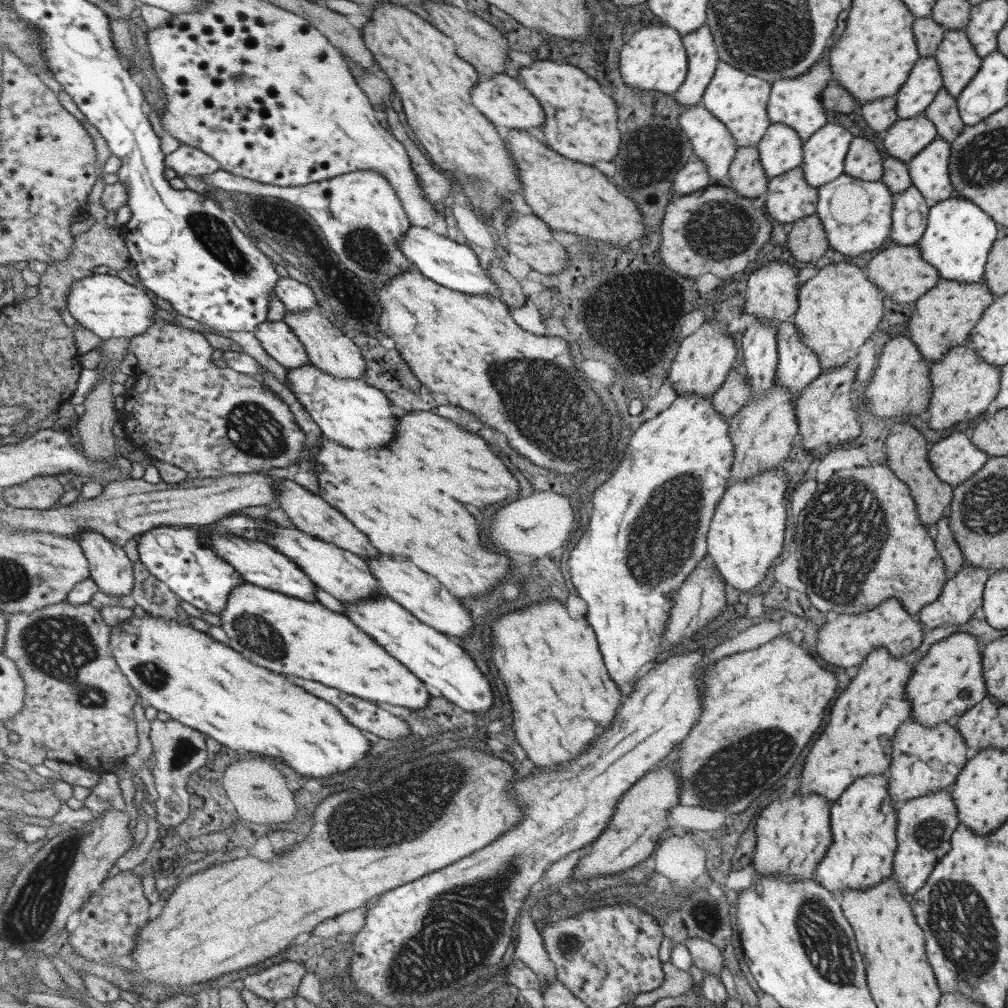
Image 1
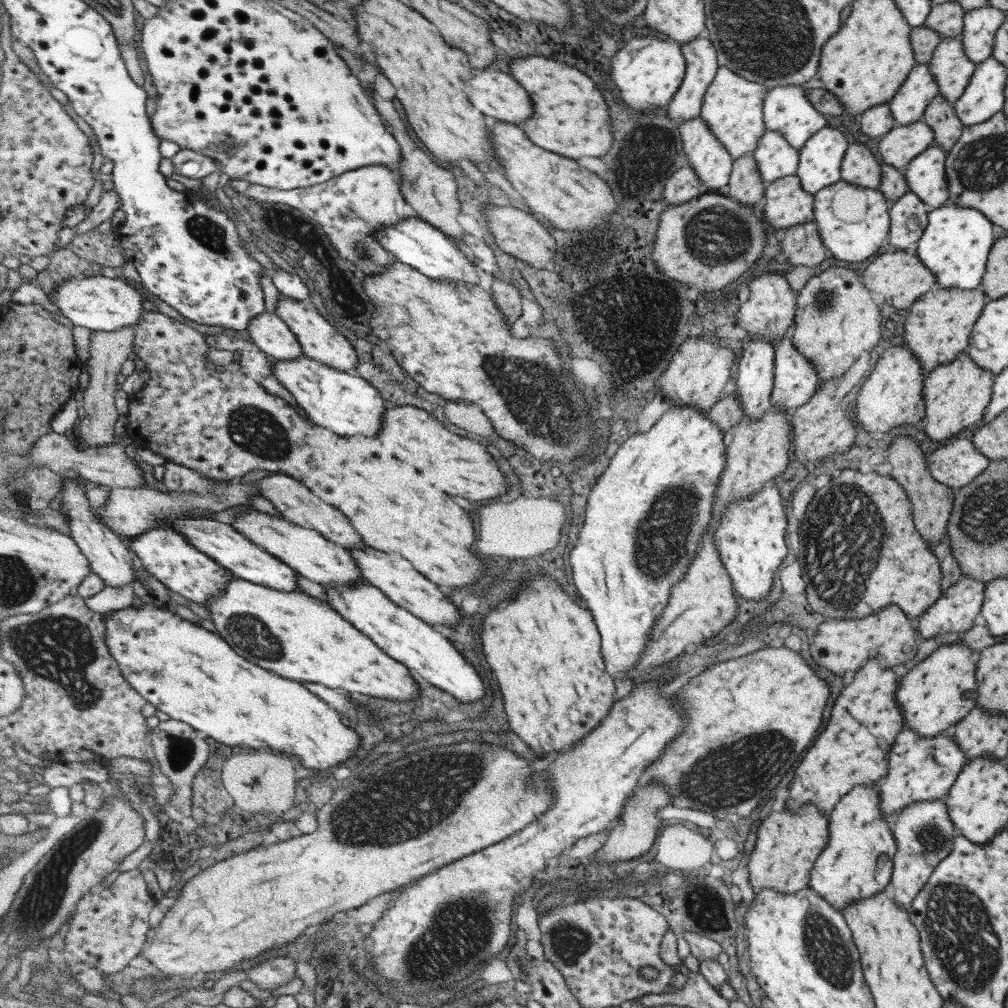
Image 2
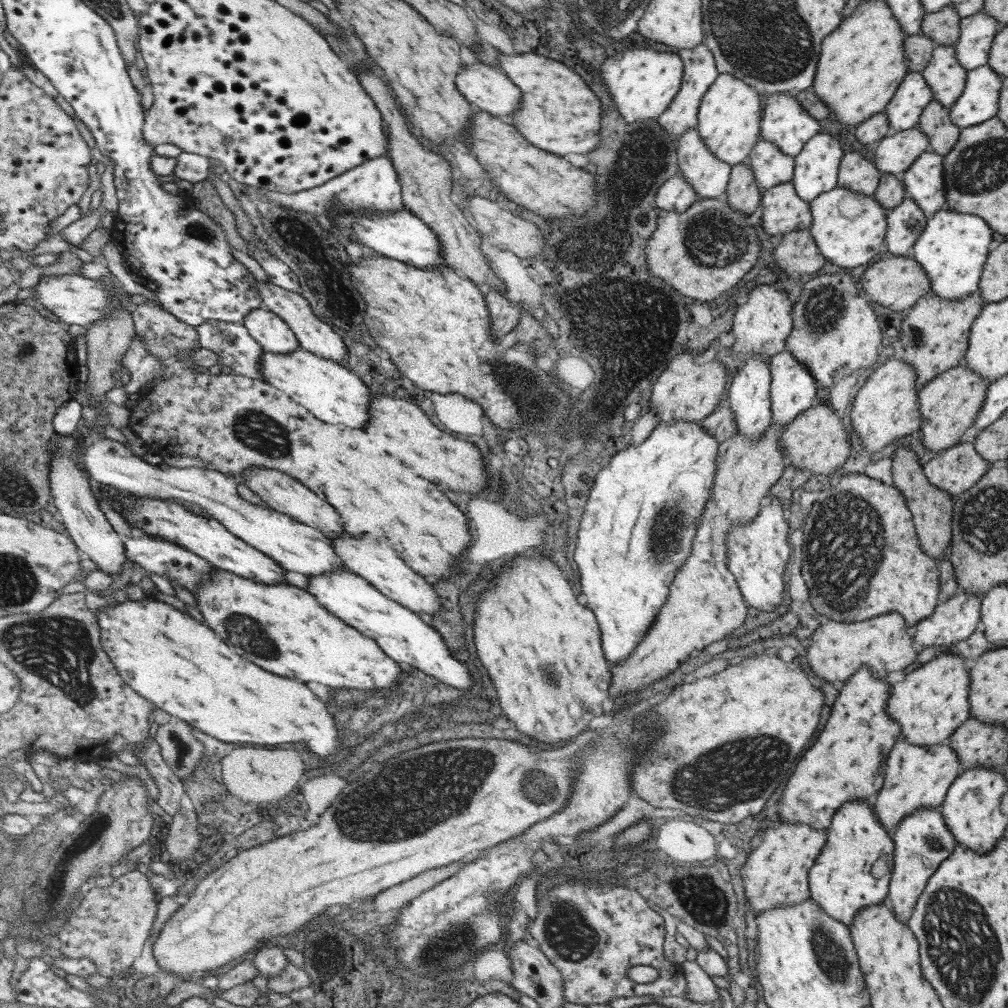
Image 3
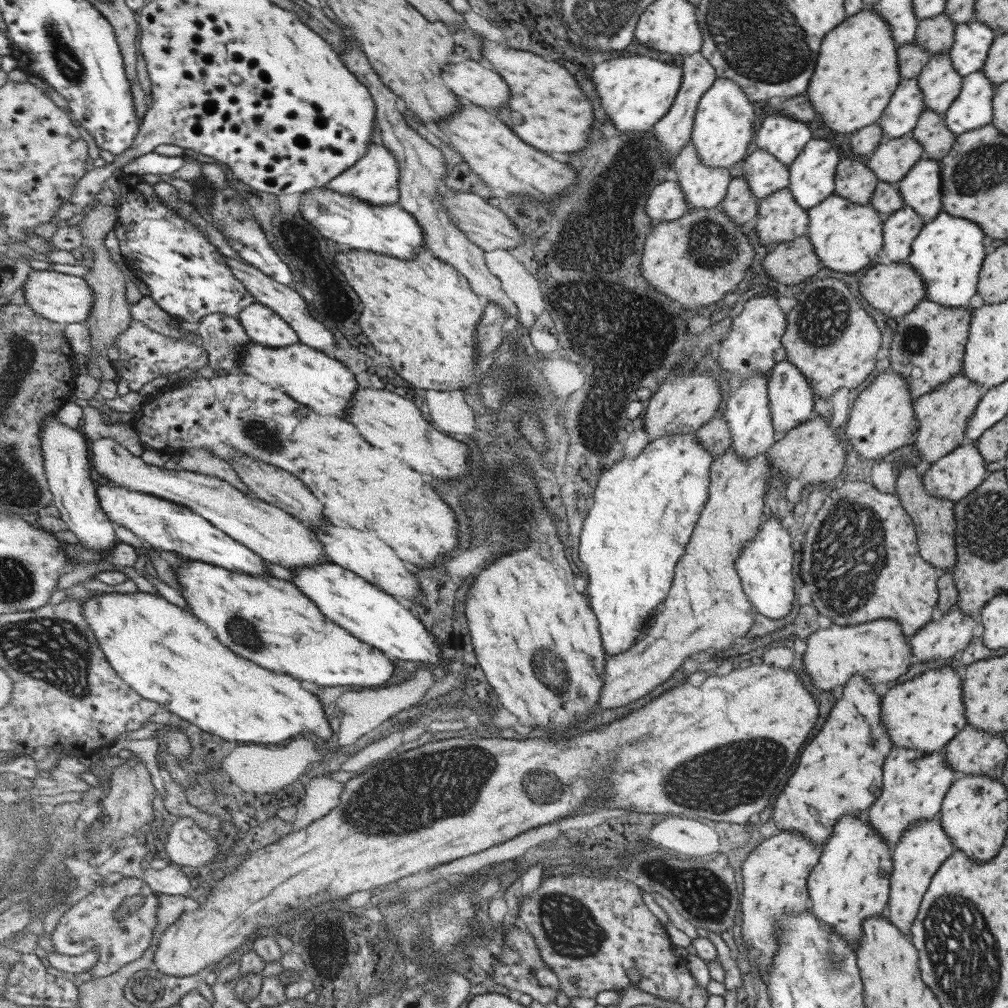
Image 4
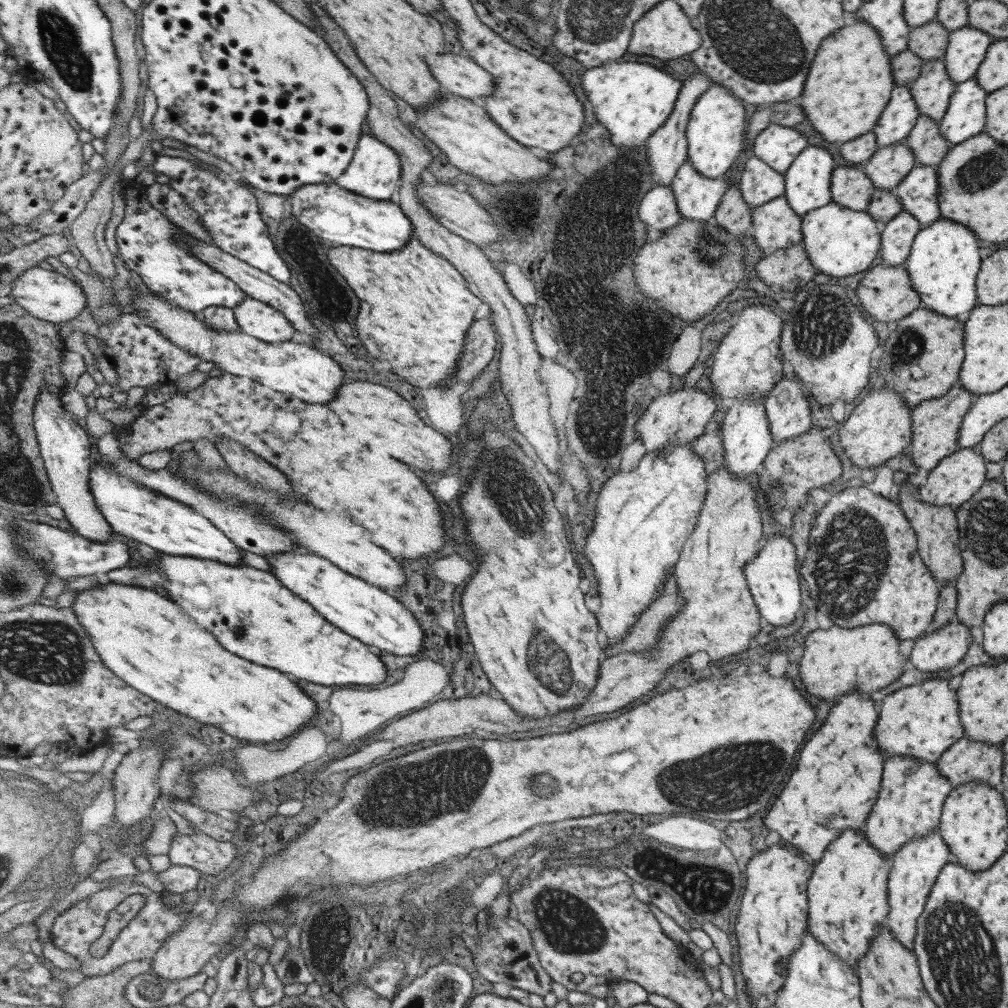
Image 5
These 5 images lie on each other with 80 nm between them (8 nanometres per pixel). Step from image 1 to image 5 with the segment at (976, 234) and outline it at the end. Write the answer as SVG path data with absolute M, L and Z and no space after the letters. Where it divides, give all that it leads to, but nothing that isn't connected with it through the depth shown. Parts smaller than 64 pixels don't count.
M946 217L938 218L915 233L903 267L910 276L911 288L920 298L921 308L947 318L964 319L975 307L975 279L980 267L977 241L974 232L966 225L957 224Z

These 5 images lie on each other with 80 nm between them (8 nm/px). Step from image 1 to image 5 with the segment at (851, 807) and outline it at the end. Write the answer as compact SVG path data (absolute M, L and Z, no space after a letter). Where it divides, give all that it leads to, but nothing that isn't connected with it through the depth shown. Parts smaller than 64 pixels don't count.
M862 829L859 832L861 836L855 834L853 830L841 832L841 836L835 838L825 848L822 857L813 866L806 884L806 899L808 900L806 924L810 933L831 954L838 956L845 964L850 964L850 968L855 968L855 971L859 958L867 954L868 943L878 932L877 926L883 925L882 922L888 913L886 882L891 868L890 859L870 845Z

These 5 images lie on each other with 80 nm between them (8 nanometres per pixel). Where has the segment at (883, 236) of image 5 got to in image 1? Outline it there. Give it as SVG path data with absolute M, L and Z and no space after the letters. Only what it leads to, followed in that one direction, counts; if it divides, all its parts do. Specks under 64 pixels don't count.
M909 185L892 202L889 238L895 244L916 244L926 227L927 213L931 202Z

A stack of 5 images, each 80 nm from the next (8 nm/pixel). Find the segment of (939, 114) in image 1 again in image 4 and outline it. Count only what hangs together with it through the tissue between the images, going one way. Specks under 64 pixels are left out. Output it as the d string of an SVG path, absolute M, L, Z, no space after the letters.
M924 109L910 135L923 149L923 158L939 162L950 151L956 137L945 126L943 115Z

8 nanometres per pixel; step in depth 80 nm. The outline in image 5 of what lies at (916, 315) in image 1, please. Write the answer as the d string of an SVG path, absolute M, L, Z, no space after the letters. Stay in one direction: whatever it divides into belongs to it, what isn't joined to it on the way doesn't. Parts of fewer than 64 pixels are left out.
M919 308L892 325L876 368L879 378L883 380L882 388L898 392L899 399L909 410L922 400L943 396L957 382L963 362L961 320Z

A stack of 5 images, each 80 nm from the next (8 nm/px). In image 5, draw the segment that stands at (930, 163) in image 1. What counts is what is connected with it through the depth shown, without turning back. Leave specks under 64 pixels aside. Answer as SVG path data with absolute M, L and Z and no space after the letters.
M915 165L890 191L899 201L902 210L911 214L921 229L941 217L937 204L936 174L936 168Z

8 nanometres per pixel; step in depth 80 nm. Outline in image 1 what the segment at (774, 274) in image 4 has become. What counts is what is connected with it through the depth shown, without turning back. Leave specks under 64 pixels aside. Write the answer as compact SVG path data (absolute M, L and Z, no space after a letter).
M816 213L804 216L792 223L784 244L797 262L812 262L823 256L828 244Z

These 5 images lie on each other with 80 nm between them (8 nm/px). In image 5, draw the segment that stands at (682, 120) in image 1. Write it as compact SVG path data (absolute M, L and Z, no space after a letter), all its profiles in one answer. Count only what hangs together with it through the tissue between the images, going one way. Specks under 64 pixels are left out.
M687 158L671 185L682 218L706 222L727 190L727 179L703 176Z

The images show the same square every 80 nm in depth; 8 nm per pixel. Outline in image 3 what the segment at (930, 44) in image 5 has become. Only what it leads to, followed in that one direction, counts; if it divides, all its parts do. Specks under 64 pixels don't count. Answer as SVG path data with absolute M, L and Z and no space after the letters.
M948 4L939 12L925 13L922 16L920 33L931 39L935 46L953 46L959 38L960 16Z

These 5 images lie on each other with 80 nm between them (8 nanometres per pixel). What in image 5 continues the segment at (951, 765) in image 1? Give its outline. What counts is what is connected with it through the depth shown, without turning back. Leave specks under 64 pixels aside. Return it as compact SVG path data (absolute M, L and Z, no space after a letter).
M893 756L889 764L887 758L883 762L881 790L875 800L875 810L871 808L866 816L862 832L875 850L890 858L908 840L921 838L938 828L943 802L952 789L951 783L938 773L935 762Z

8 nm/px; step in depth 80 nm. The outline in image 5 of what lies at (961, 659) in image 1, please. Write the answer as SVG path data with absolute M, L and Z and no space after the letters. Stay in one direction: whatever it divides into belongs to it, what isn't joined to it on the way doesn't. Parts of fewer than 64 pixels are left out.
M928 679L883 697L873 738L885 756L910 756L923 762L936 762L949 746L963 736L956 691L949 689L947 682L945 679Z

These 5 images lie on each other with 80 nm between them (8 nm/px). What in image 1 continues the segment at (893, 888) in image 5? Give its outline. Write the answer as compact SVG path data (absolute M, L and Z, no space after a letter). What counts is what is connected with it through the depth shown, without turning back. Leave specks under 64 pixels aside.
M951 786L931 790L897 806L896 813L896 851L892 856L891 877L896 880L902 894L913 894L919 890L933 870L935 863L950 848L952 832L957 828L956 808L951 801Z

